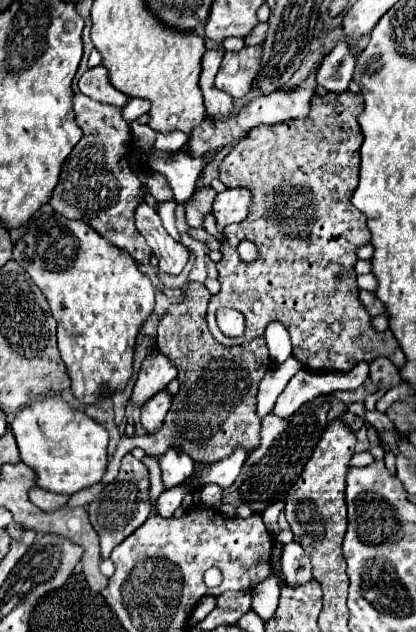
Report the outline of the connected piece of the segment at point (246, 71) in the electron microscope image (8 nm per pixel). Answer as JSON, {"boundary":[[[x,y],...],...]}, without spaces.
{"boundary":[[[261,45],[243,47],[237,53],[227,51],[221,69],[215,77],[215,85],[217,89],[223,89],[233,97],[243,97],[251,93],[259,69],[261,69]]]}

